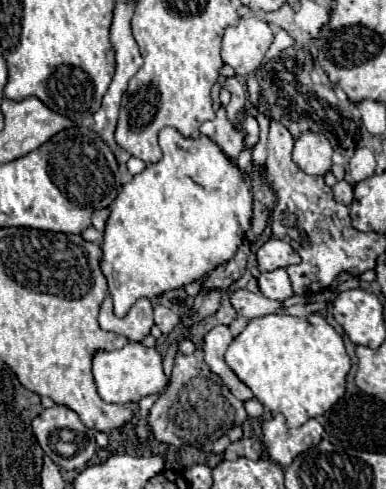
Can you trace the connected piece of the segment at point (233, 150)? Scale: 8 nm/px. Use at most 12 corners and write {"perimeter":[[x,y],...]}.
{"perimeter":[[220,108],[214,120],[200,126],[236,160],[244,150],[246,132],[242,128],[248,110],[230,120]]}

